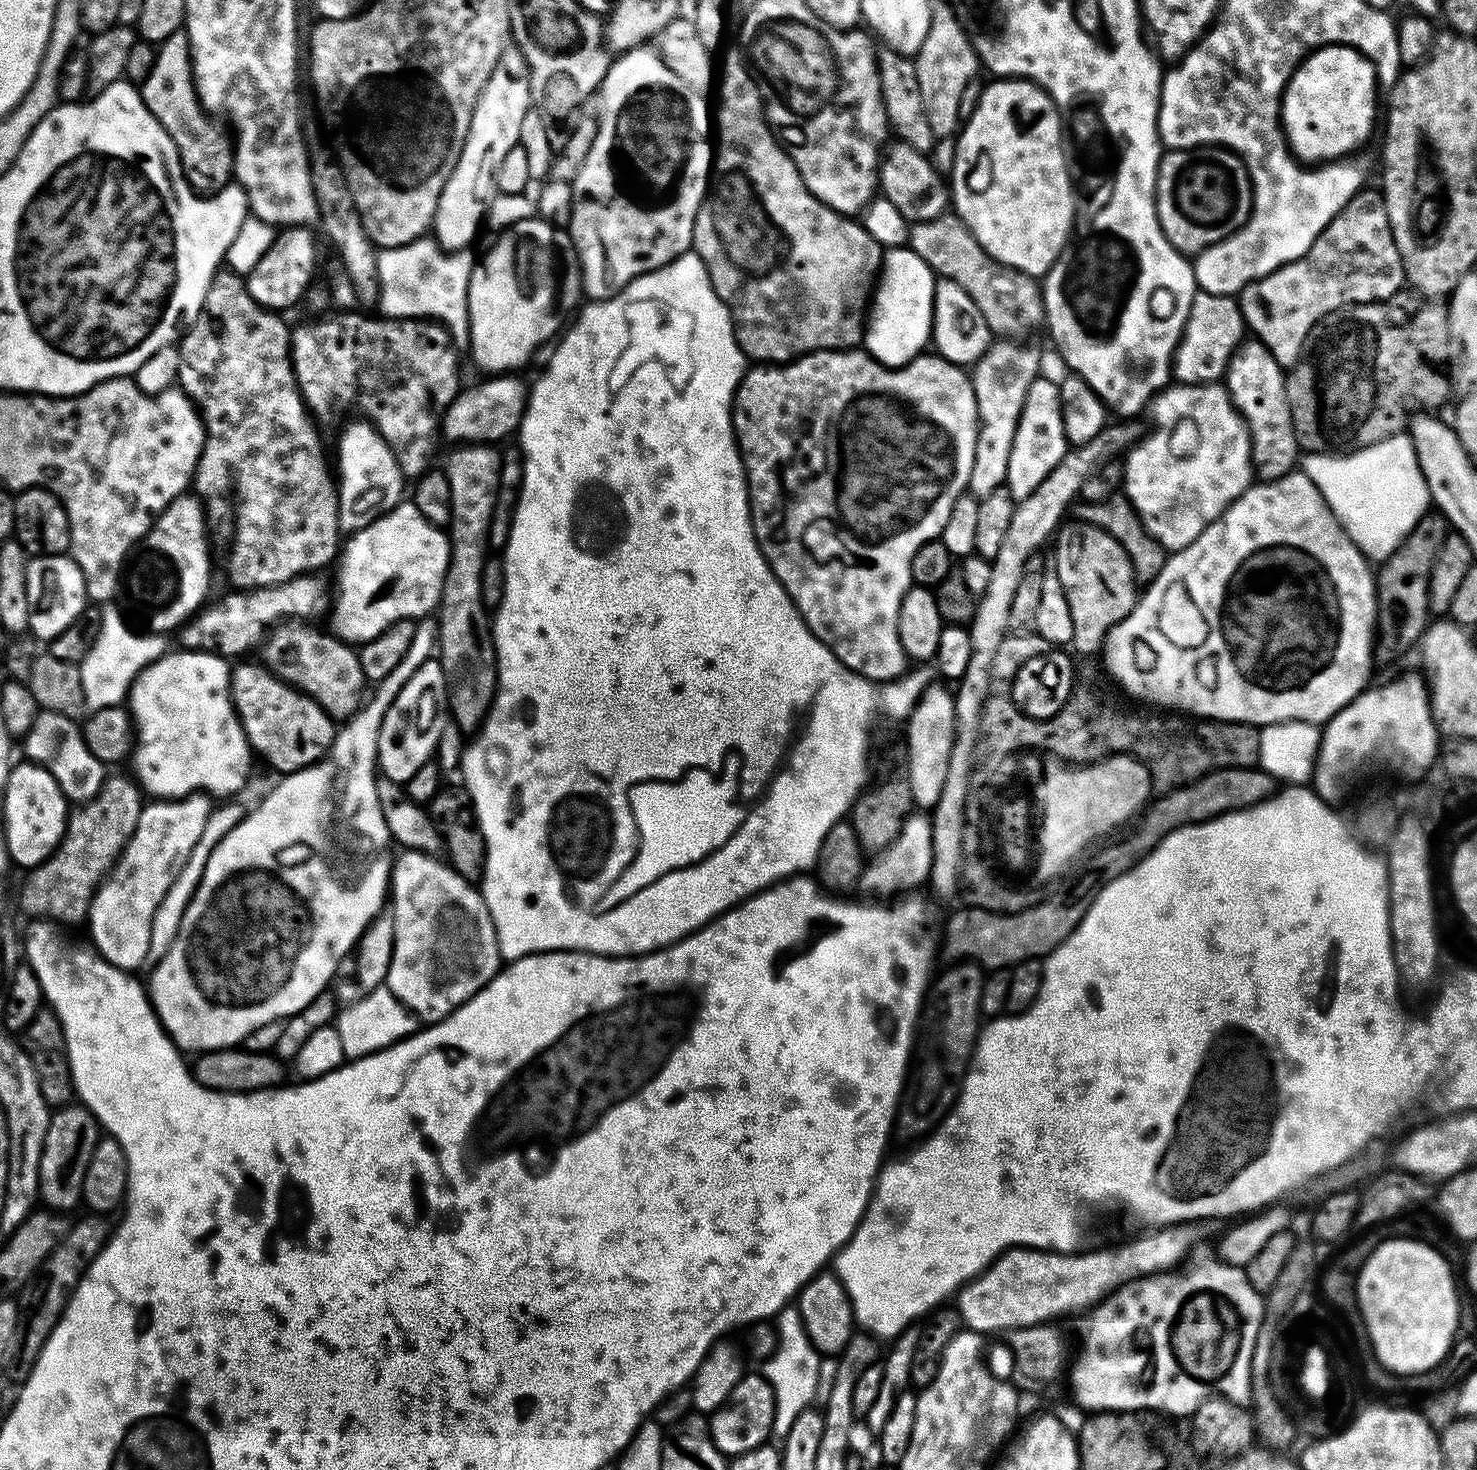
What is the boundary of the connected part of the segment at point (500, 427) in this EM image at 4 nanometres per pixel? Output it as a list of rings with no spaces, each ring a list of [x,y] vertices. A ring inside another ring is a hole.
[[[496,374],[484,378],[481,384],[461,387],[456,397],[449,401],[439,417],[438,424],[444,427],[444,436],[452,442],[496,442],[503,436],[517,431],[526,411],[526,384],[516,374]]]

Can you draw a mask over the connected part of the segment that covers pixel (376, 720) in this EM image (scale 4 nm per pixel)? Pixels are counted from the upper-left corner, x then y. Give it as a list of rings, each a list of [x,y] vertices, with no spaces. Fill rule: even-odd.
[[[424,618],[417,623],[414,640],[411,642],[410,650],[406,652],[405,658],[402,658],[398,666],[386,678],[380,680],[375,685],[376,692],[373,694],[370,702],[368,704],[366,702],[362,707],[359,707],[353,713],[353,716],[337,731],[336,738],[333,740],[333,745],[330,749],[333,757],[335,755],[340,756],[345,752],[346,755],[360,760],[365,752],[369,756],[370,761],[377,761],[377,744],[380,741],[381,724],[384,721],[386,710],[393,704],[394,698],[401,692],[402,686],[413,677],[421,665],[429,661],[431,657],[429,655],[431,652],[433,655],[436,646],[437,634],[438,626],[433,619]]]

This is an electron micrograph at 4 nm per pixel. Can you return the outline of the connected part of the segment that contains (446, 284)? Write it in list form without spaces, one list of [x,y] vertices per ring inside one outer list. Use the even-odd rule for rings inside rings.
[[[421,237],[414,243],[402,247],[381,249],[376,256],[379,300],[381,312],[389,319],[429,319],[441,322],[450,331],[453,343],[459,351],[467,351],[469,342],[468,320],[468,288],[472,275],[474,259],[470,252],[460,250],[444,253],[439,243]],[[400,272],[404,272],[404,292],[409,300],[405,304],[396,304],[396,284],[400,280]]]

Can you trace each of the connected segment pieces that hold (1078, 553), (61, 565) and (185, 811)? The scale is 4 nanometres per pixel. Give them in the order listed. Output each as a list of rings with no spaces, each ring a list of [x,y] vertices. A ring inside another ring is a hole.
[[[1109,532],[1104,536],[1068,536],[1068,560],[1060,564],[1057,574],[1073,619],[1073,638],[1070,644],[1084,656],[1091,652],[1099,653],[1108,631],[1125,620],[1136,605],[1138,587],[1136,588],[1136,576],[1132,573],[1132,560],[1128,556],[1132,557],[1129,549]]]
[[[33,555],[26,566],[26,598],[30,598],[29,631],[40,640],[49,640],[63,629],[75,625],[84,612],[88,591],[79,563],[71,555]]]
[[[204,794],[148,803],[140,809],[138,826],[128,839],[124,853],[96,891],[86,921],[86,928],[92,931],[92,940],[96,943],[95,951],[115,968],[125,970],[136,970],[132,968],[149,959],[154,914],[162,906],[166,890],[174,886],[174,878],[186,866],[198,838],[202,838],[202,830],[214,807],[213,801]]]

